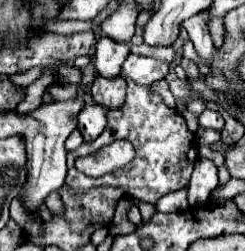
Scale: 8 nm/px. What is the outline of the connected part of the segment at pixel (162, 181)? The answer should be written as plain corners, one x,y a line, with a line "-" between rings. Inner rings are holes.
128,78
126,82
126,104
120,110
110,110
108,112
108,124
104,132
92,142
92,144
82,144
74,152
68,154
68,176
66,184
72,190
90,190
94,186
118,186
124,190
124,194
132,200
148,202
154,204
158,198
162,198
168,192
176,192
188,186
194,162
198,160
198,150
196,150
196,140
194,134
188,130
184,118
180,116
178,110
170,110
160,94
152,92
152,86
142,86
134,80
-
114,140
128,140
132,142
136,156
130,164
122,166
116,172
92,178
74,168
76,158
88,156
98,152
98,144
112,144

